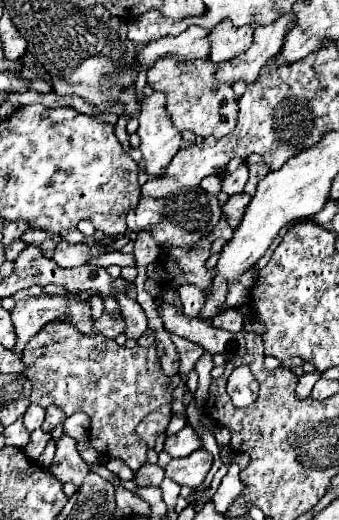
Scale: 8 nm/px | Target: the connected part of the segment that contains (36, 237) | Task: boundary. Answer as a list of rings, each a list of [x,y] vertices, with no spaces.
[[[27,229],[25,233],[23,233],[23,241],[25,243],[31,243],[31,245],[45,245],[51,237],[55,237],[55,235],[51,235],[51,233],[47,233],[47,231],[41,231],[41,229]]]

